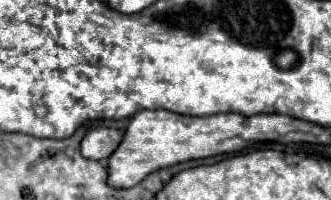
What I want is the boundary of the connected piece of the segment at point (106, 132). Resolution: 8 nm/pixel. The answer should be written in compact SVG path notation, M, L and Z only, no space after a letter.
M94 127L82 139L82 155L94 161L106 161L122 143L124 133L108 127Z

